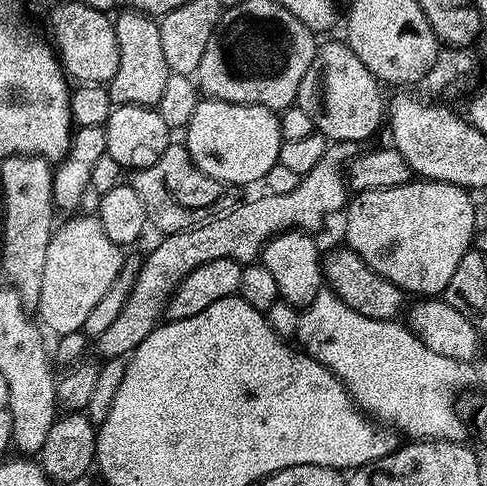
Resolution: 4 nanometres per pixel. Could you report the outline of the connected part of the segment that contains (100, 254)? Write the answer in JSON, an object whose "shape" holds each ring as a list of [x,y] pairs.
{"shape":[[[95,215],[79,216],[53,231],[46,250],[46,270],[42,270],[42,294],[35,307],[35,311],[40,312],[39,323],[49,333],[56,332],[57,337],[83,329],[90,310],[94,310],[94,306],[102,302],[102,294],[114,286],[126,259],[125,253],[120,253],[123,252],[121,245],[106,238],[100,219]]]}

